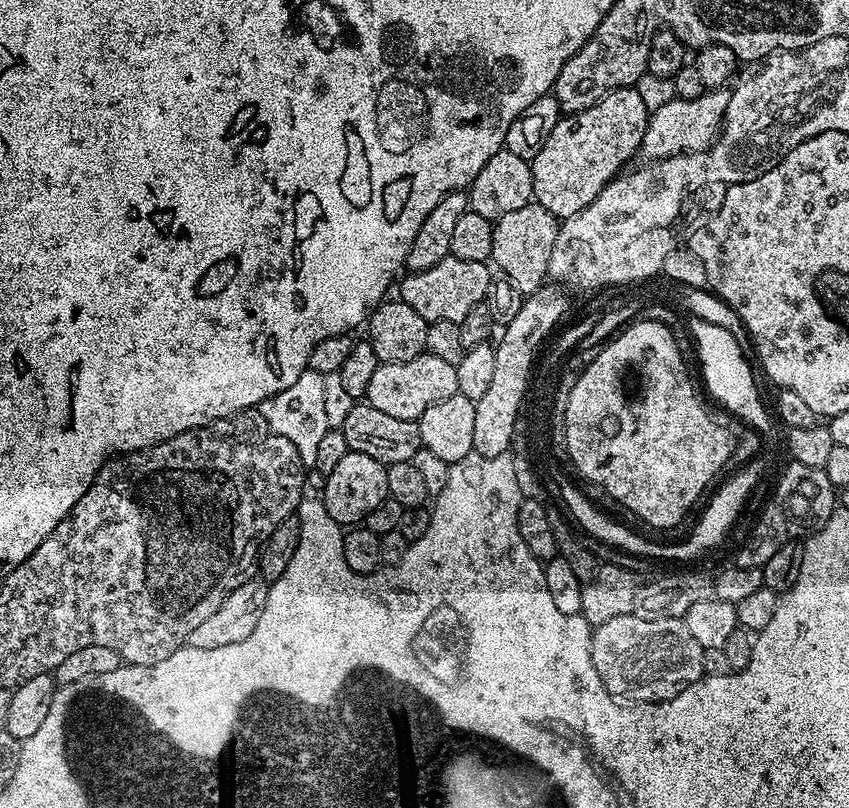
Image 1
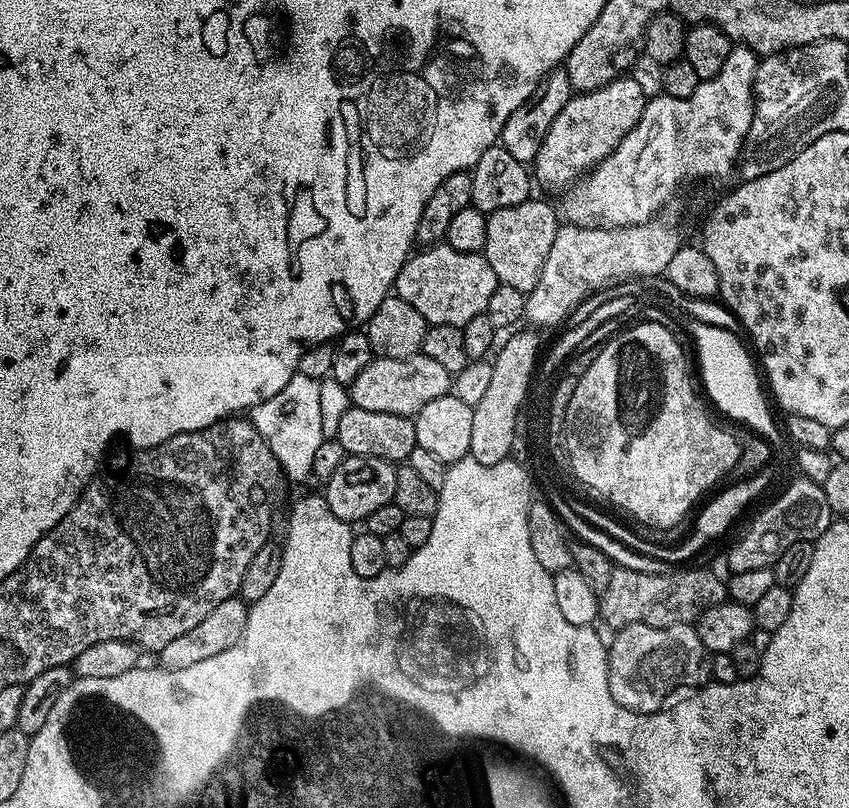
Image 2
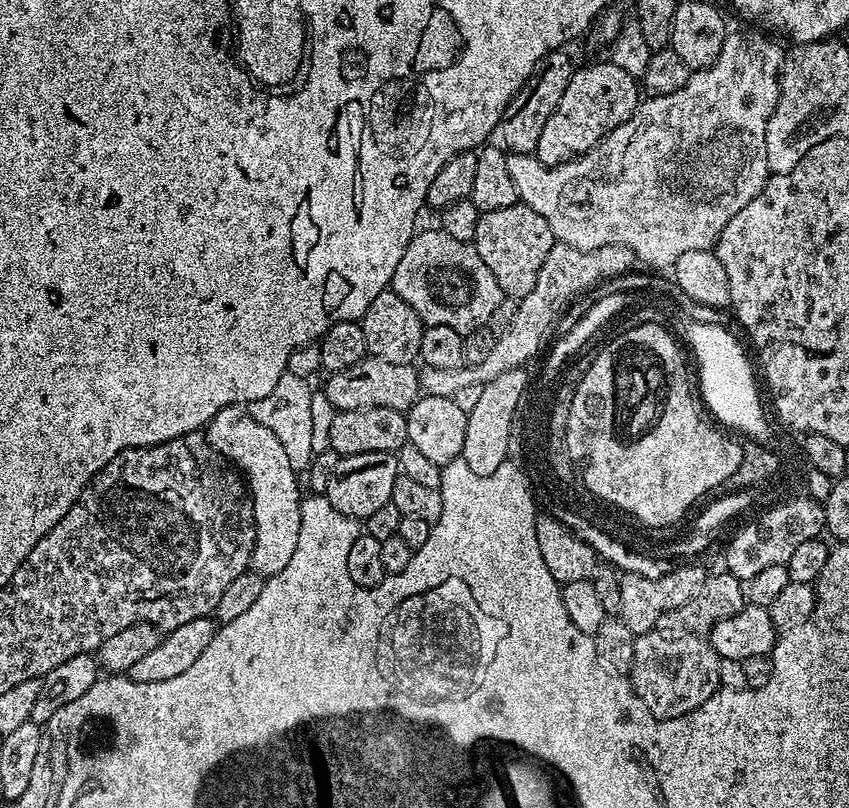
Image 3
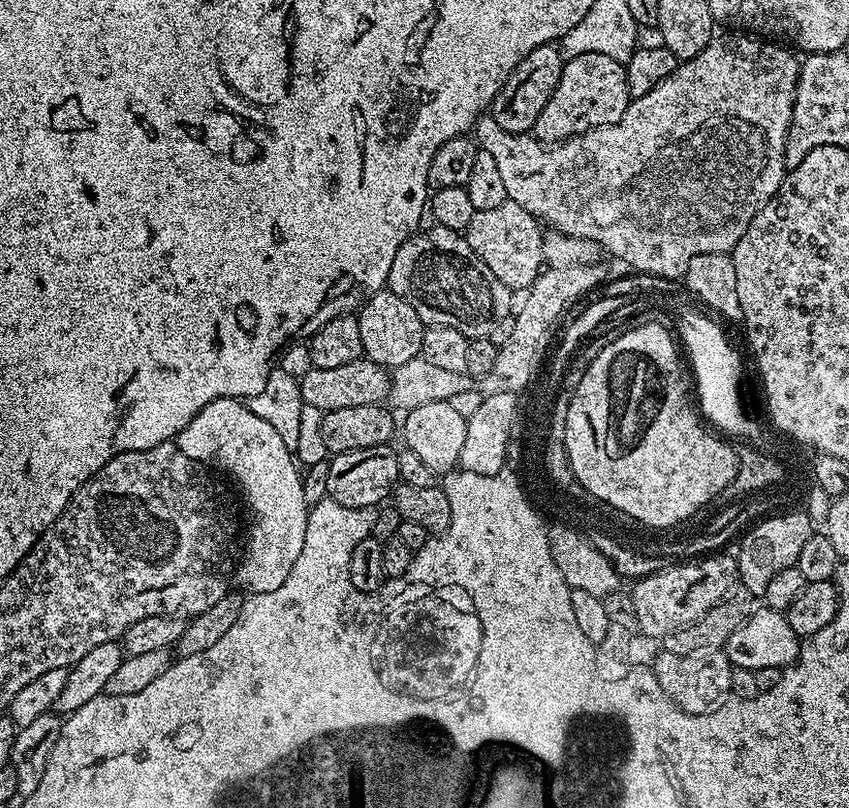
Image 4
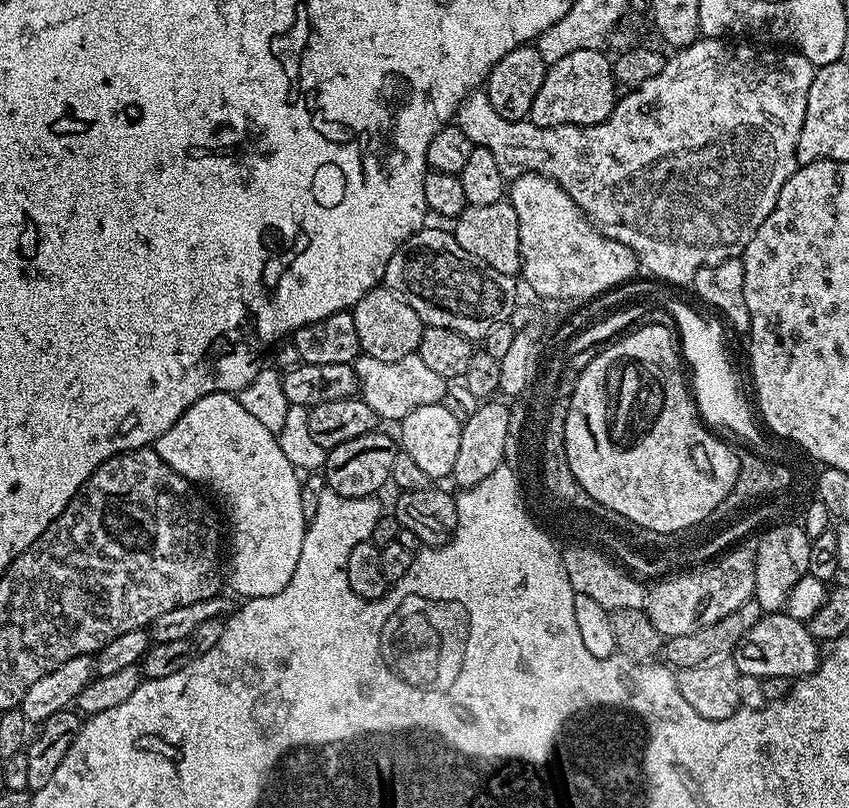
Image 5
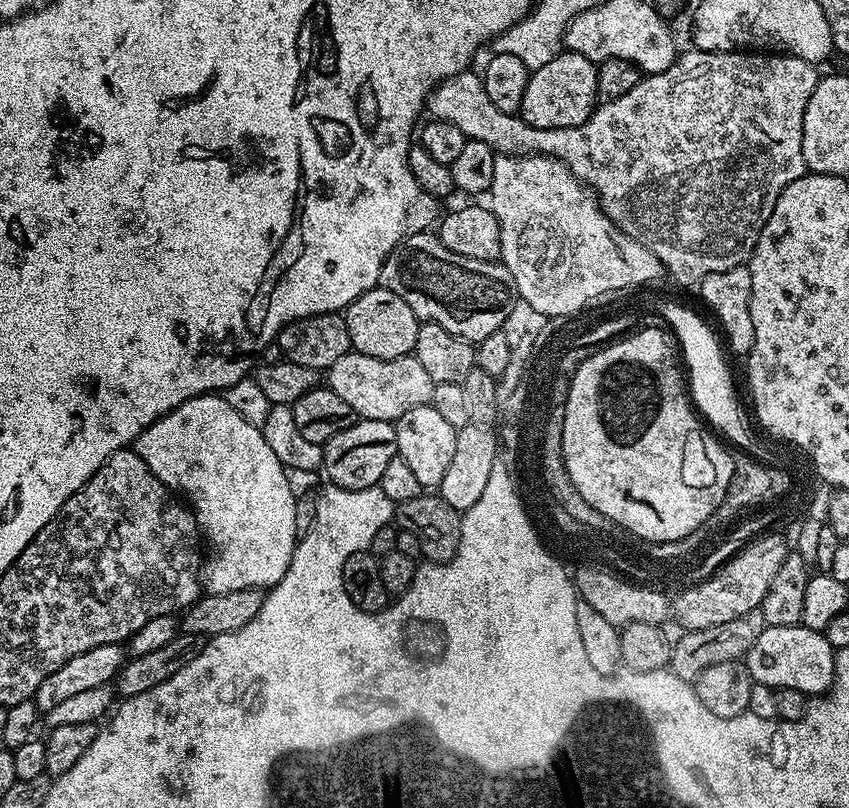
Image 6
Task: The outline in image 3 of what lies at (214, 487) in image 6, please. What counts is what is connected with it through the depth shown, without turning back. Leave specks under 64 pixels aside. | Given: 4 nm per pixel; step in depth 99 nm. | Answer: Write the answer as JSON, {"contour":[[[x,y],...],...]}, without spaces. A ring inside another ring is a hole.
{"contour":[[[233,406],[218,410],[218,414],[206,425],[206,439],[216,452],[231,462],[242,473],[246,487],[252,497],[252,513],[256,523],[256,541],[252,551],[251,571],[259,572],[265,578],[274,578],[286,570],[286,565],[294,558],[294,550],[298,547],[298,530],[302,522],[300,501],[302,491],[297,472],[290,466],[290,458],[286,458],[286,450],[282,450],[282,442],[262,426],[243,407]]]}

